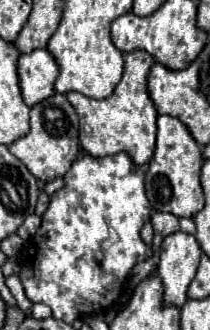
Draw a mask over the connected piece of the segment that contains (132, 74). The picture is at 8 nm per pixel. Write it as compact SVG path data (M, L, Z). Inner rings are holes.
M146 51L126 53L124 59L126 59L124 75L110 97L96 101L76 91L70 91L66 97L74 105L80 117L80 145L88 155L106 157L106 155L116 155L120 151L126 151L130 159L134 159L134 163L142 167L152 159L156 147L158 113L146 89L146 77L150 67L154 65L154 59Z

